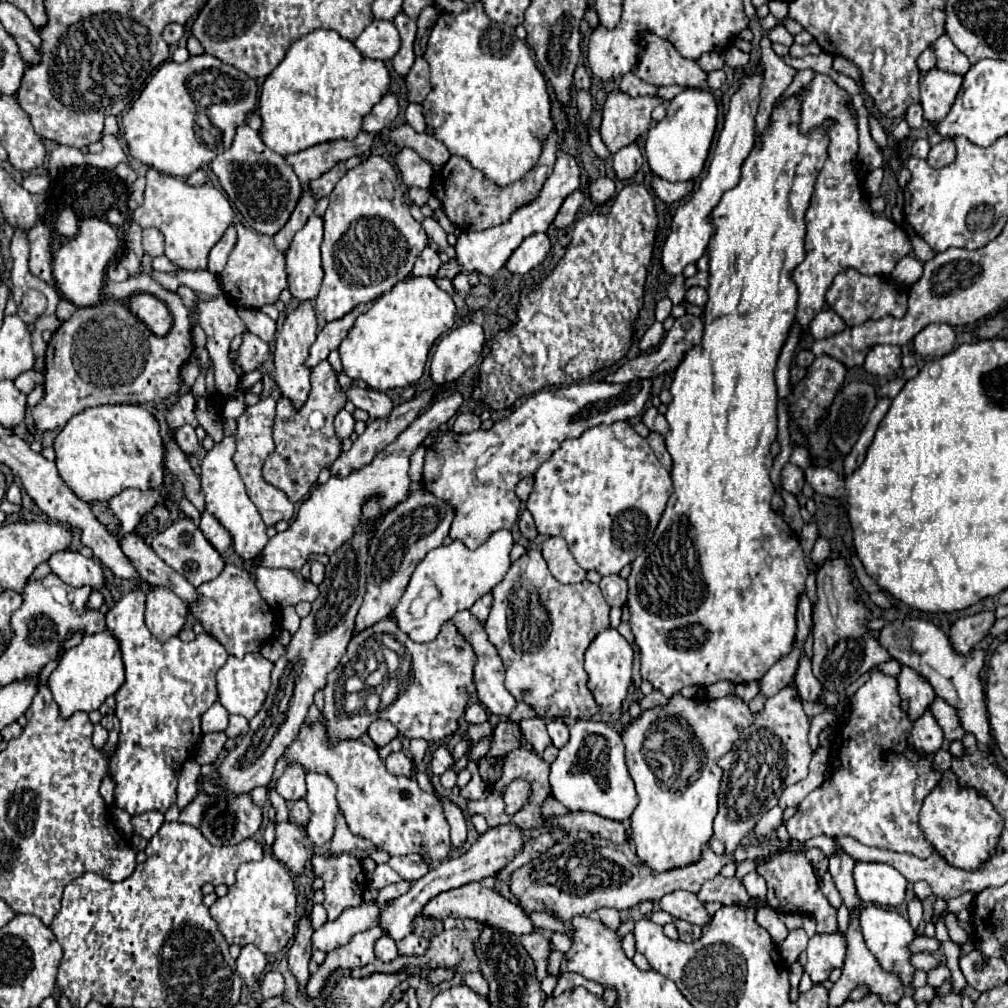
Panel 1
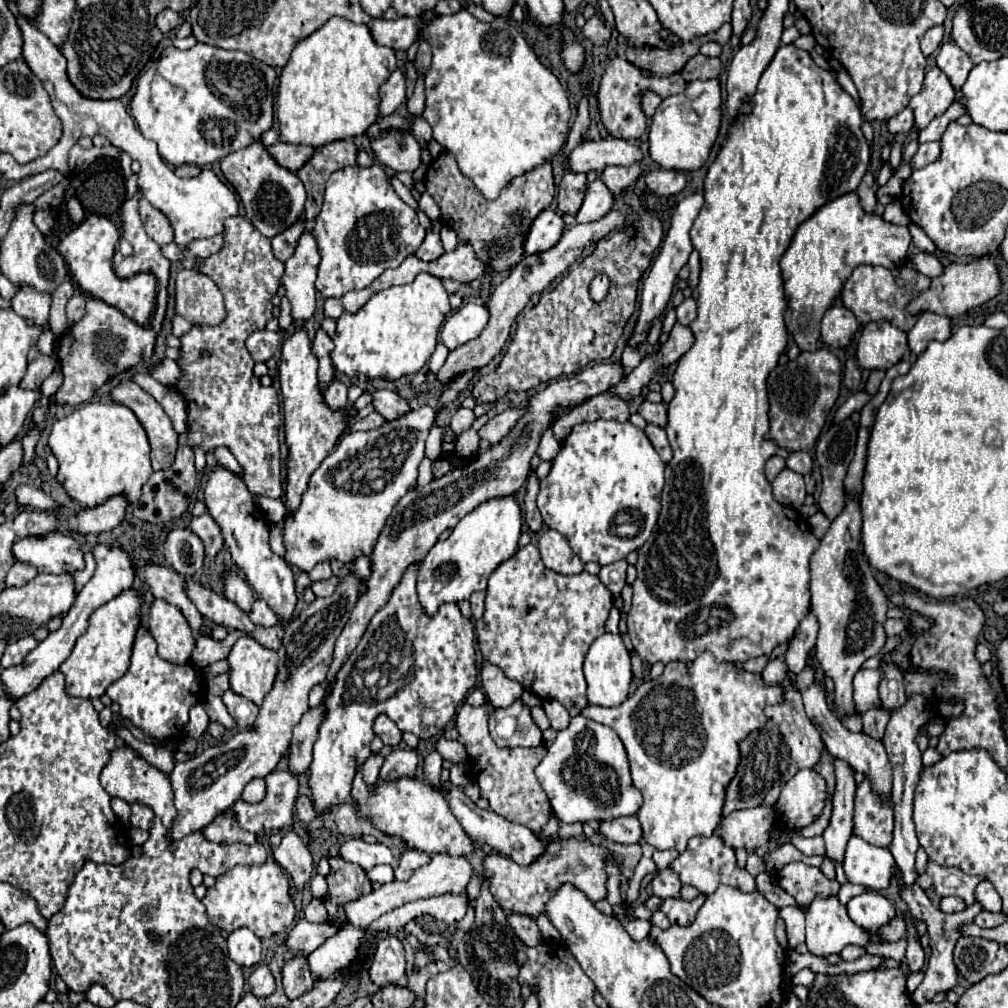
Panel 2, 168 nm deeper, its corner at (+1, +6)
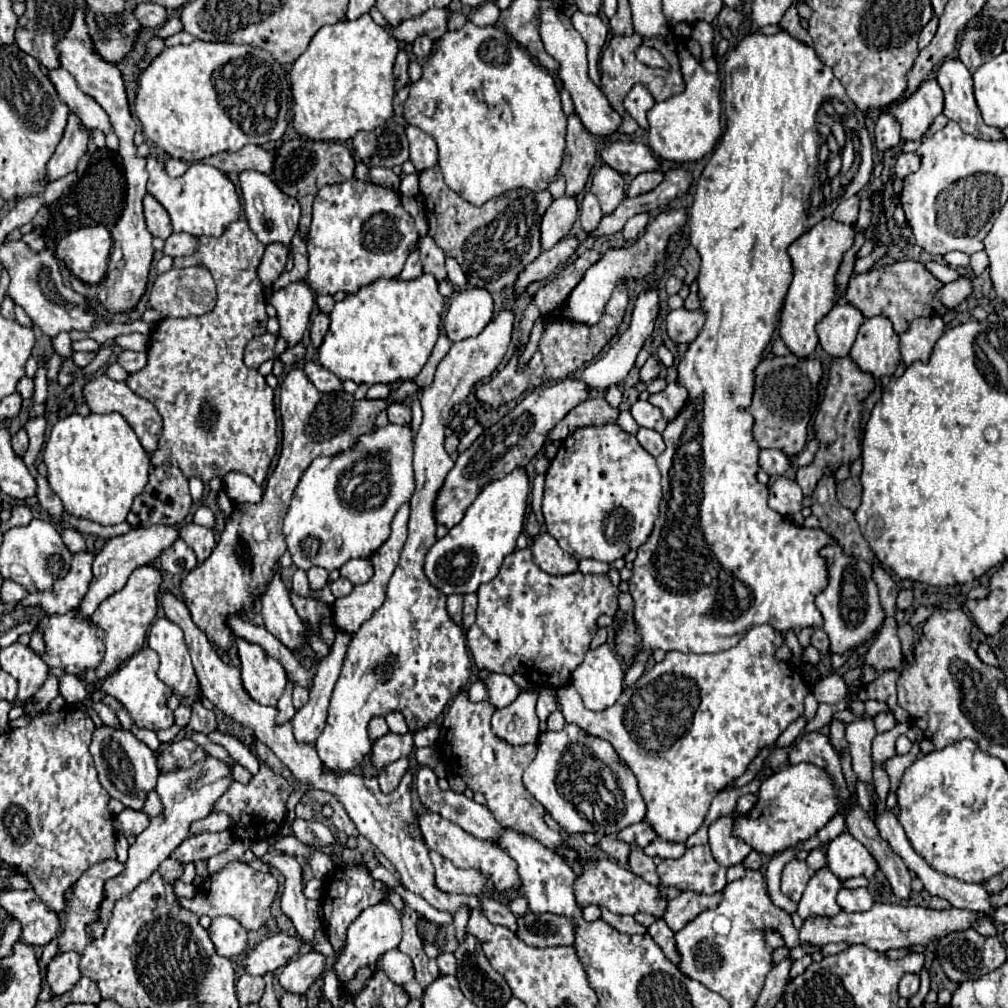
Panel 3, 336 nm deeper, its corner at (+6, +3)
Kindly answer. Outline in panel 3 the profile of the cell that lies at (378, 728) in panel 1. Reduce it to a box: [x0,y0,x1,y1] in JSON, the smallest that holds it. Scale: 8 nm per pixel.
[368,717,390,741]

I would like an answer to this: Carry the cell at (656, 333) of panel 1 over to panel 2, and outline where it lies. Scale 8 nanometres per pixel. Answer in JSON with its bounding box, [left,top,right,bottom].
[623,348,641,378]

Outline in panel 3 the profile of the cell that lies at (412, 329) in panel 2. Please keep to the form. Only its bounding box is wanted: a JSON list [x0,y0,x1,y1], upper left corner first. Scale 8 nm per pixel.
[318,273,444,385]

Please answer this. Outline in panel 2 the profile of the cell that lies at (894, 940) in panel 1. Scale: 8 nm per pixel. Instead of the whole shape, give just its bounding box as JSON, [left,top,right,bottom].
[847,890,895,930]

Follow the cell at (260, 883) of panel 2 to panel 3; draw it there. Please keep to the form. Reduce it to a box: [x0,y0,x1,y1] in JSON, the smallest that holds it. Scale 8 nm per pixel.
[180,861,278,931]

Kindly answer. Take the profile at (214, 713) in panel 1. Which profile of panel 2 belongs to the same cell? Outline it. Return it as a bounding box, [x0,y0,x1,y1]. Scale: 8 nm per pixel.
[185,704,209,738]

